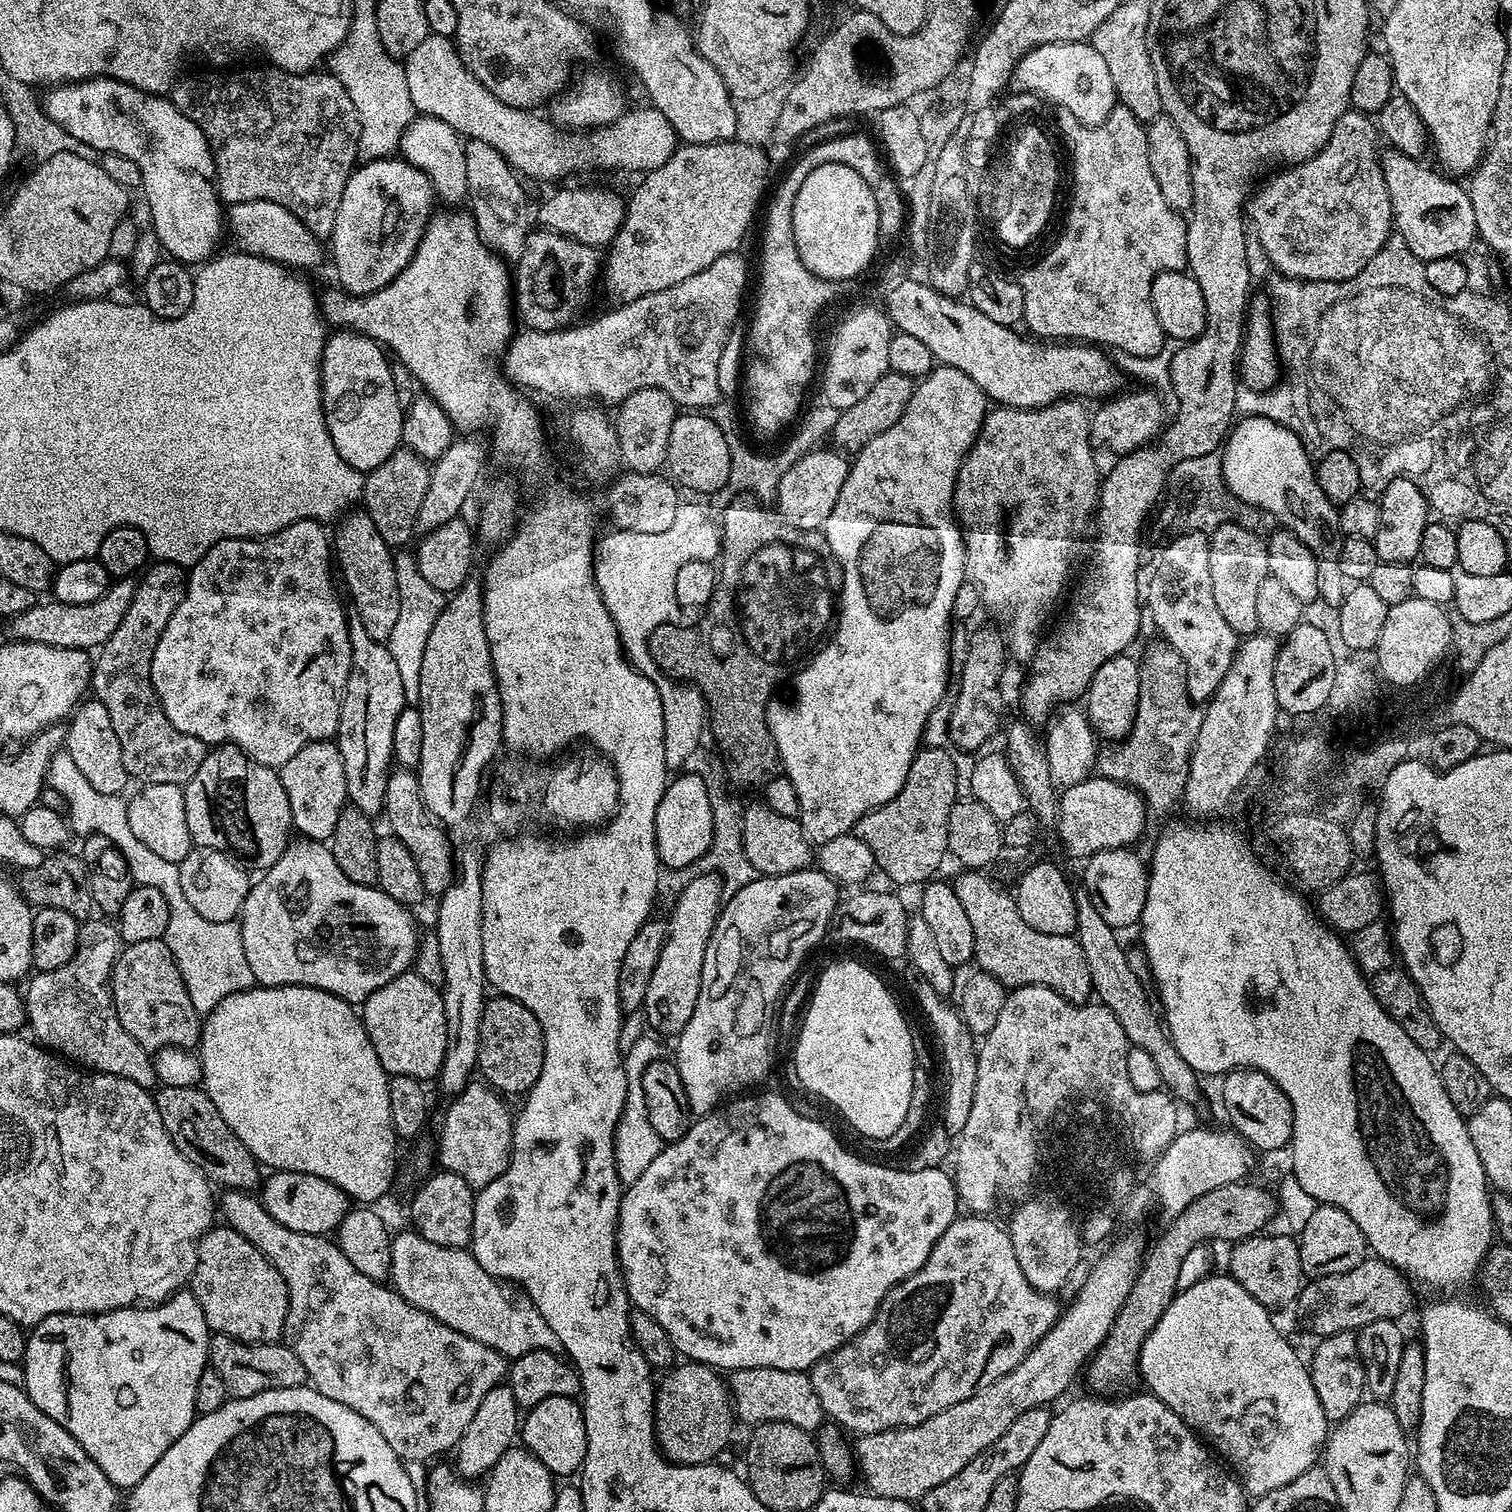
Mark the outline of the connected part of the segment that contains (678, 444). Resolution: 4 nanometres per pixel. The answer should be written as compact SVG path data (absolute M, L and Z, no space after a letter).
M705 414L677 415L674 426L670 426L666 468L672 471L671 479L681 489L689 488L692 492L705 494L722 490L730 476L730 449L722 430Z

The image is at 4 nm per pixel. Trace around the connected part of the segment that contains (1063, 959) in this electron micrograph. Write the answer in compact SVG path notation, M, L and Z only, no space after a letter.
M964 870L961 871L961 876L954 880L954 887L958 898L962 901L962 906L966 910L966 915L970 917L970 926L974 929L974 946L976 947L976 954L974 957L974 964L977 969L986 974L990 974L998 982L1002 982L1004 987L1011 990L1014 988L1021 988L1022 986L1046 986L1050 990L1054 990L1062 998L1066 998L1071 1004L1087 1004L1090 997L1093 995L1092 979L1090 978L1090 966L1086 966L1086 954L1082 950L1082 946L1077 942L1075 935L1063 936L1062 934L1042 934L1042 930L1034 930L1034 926L1026 926L1026 922L1022 922L1022 914L1018 914L1018 906L1016 905L1016 897L1011 891L1004 892L1004 888L1000 884L995 884L984 870Z

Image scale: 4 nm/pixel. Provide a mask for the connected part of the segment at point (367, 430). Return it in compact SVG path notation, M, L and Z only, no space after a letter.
M336 330L332 333L325 339L324 352L320 355L320 397L324 403L326 426L334 442L334 450L342 454L342 462L354 466L354 470L362 474L367 474L382 466L382 462L386 462L386 458L390 458L390 454L394 454L394 450L401 447L404 408L398 406L392 364L385 349L360 332Z

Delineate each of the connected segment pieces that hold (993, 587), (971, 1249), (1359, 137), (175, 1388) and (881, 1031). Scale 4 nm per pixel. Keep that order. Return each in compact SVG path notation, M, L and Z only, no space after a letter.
M1065 398L1043 408L993 407L993 412L991 409L985 415L984 425L956 475L952 511L964 533L966 576L980 592L979 603L1003 621L1000 624L1004 643L1013 661L1031 661L1036 653L1044 623L1068 588L1072 559L1084 535L1094 528L1102 472L1096 469L1092 457L1090 412L1080 404L1083 403L1079 399Z
M960 1214L955 1222L948 1227L946 1234L938 1238L934 1250L930 1250L930 1258L910 1278L906 1278L901 1284L895 1284L882 1298L874 1318L853 1340L847 1340L838 1350L834 1350L829 1356L824 1356L810 1370L814 1394L818 1394L818 1402L822 1402L824 1415L829 1421L835 1422L841 1429L849 1433L856 1432L857 1437L878 1434L884 1430L895 1428L909 1428L926 1422L926 1418L934 1418L942 1410L950 1406L958 1406L958 1402L966 1402L979 1388L990 1386L998 1378L1010 1374L1024 1358L1031 1348L1047 1334L1054 1326L1054 1322L1062 1313L1061 1305L1056 1305L1051 1295L1047 1292L1034 1290L1030 1282L1022 1274L1022 1266L1018 1266L1018 1258L1014 1254L1014 1242L1010 1242L1007 1227L995 1224L988 1220L984 1214Z
M1355 110L1344 112L1342 118L1338 118L1326 146L1322 146L1314 158L1277 171L1268 178L1273 180L1265 179L1251 193L1246 205L1247 219L1251 227L1252 224L1256 227L1260 248L1280 276L1289 276L1301 282L1349 280L1365 271L1370 258L1384 249L1384 243L1393 235L1394 221L1390 190L1386 188L1386 178L1380 165L1382 152L1376 149L1376 140L1378 128L1371 115Z
M191 1290L175 1292L167 1300L151 1306L119 1308L109 1312L54 1314L34 1325L27 1333L27 1337L28 1345L22 1361L24 1365L22 1385L24 1391L28 1393L34 1406L38 1406L38 1410L42 1410L42 1414L54 1418L54 1422L58 1422L58 1426L66 1429L79 1442L82 1450L86 1450L86 1454L98 1466L98 1470L102 1470L102 1474L106 1474L106 1478L110 1478L110 1482L118 1490L131 1490L138 1482L142 1482L142 1478L146 1478L146 1474L150 1474L150 1470L154 1470L154 1462L158 1462L158 1458L162 1458L162 1454L166 1454L166 1450L170 1450L170 1446L174 1446L174 1442L178 1442L178 1438L182 1438L182 1434L186 1434L186 1430L198 1415L194 1394L198 1394L198 1378L202 1378L205 1368L209 1367L210 1329L204 1317L204 1308Z
M840 960L830 965L816 980L800 1037L796 1040L797 1078L814 1095L837 1108L854 1131L869 1136L868 1140L873 1142L894 1134L906 1118L917 1066L908 1020L891 990L884 985L883 978L856 960Z

